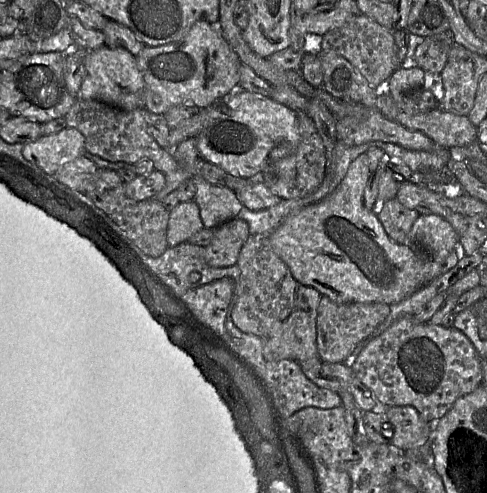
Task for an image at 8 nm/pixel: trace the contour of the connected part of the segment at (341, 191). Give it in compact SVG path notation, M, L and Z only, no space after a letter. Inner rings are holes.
M365 152L350 164L344 178L333 192L293 213L269 234L274 252L287 264L294 278L301 284L314 287L321 295L339 304L398 303L448 272L461 257L459 248L456 248L445 259L433 260L417 247L391 240L376 213L364 206L363 194L368 179L369 158Z

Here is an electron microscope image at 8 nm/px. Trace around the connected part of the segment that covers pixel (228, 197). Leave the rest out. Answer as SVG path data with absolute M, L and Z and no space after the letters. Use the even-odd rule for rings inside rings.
M194 176L197 203L204 227L215 229L223 223L236 218L244 206L236 193L224 186L213 185L202 177Z

